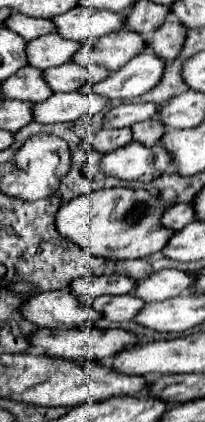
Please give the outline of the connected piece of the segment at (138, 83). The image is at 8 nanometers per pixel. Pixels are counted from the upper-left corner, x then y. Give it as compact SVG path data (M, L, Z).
M142 52L104 80L82 86L80 92L92 96L106 96L110 100L128 100L152 90L160 82L162 74L164 60L156 60L152 52Z

